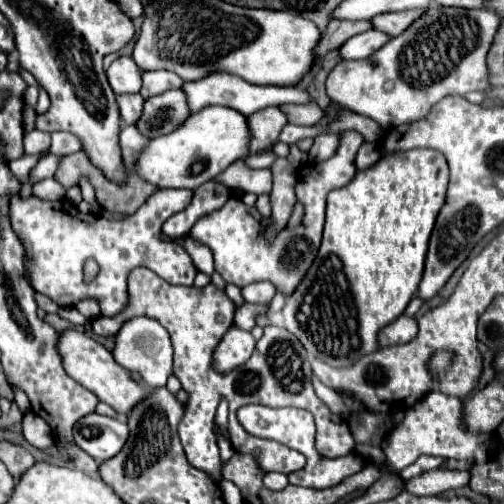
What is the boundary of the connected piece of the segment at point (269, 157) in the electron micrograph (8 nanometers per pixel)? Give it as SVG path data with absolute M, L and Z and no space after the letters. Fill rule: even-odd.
M269 151L269 153L265 153L265 155L257 155L257 157L249 157L249 161L243 161L247 167L251 167L251 169L264 169L270 168L273 165L273 161L275 161L277 157L275 157L275 153L273 151Z

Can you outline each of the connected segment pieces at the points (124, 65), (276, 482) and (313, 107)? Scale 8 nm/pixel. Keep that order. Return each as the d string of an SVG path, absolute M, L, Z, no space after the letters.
M119 57L107 69L107 79L115 95L139 93L141 89L141 69L131 57Z
M267 473L265 485L273 491L279 491L279 489L285 489L289 485L289 481L287 481L287 475L283 475L283 473Z
M317 103L283 105L281 109L285 109L285 113L289 113L289 123L293 123L293 125L315 125L323 117L323 111Z

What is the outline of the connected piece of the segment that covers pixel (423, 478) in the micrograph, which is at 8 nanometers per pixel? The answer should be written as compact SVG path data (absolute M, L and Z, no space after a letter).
M437 469L427 471L419 477L413 477L407 481L407 491L413 495L439 495L449 489L457 489L467 485L469 471L449 471L449 469Z

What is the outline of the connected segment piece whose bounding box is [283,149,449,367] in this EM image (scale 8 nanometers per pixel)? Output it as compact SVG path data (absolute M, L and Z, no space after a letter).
M411 149L409 153L401 153L401 157L381 157L373 169L359 171L349 185L329 193L319 253L283 307L285 329L303 343L309 355L333 367L347 367L379 349L379 331L403 315L419 289L429 235L445 201L447 183L449 167L443 153Z

